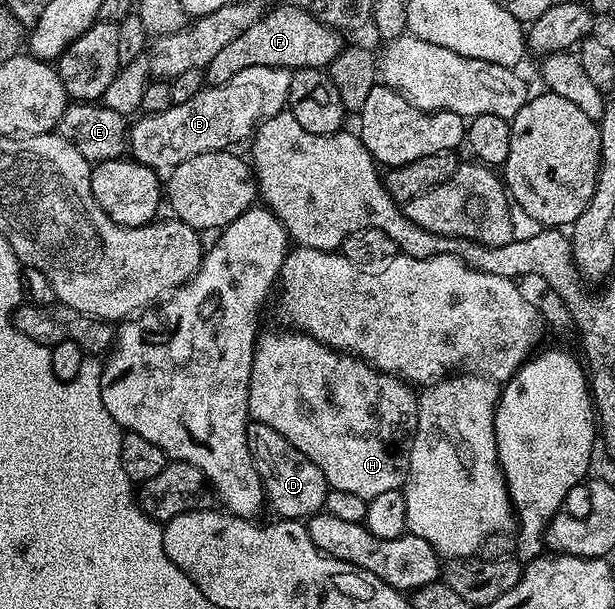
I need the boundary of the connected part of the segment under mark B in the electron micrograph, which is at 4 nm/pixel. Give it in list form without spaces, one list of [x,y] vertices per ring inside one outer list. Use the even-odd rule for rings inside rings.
[[[249,66],[239,70],[239,73],[226,83],[202,87],[194,98],[173,104],[161,114],[140,115],[140,119],[134,125],[132,123],[127,132],[130,157],[158,172],[170,172],[179,162],[185,162],[196,154],[230,149],[235,146],[233,144],[243,139],[246,141],[262,120],[274,117],[288,107],[292,77],[293,72],[287,68]]]

